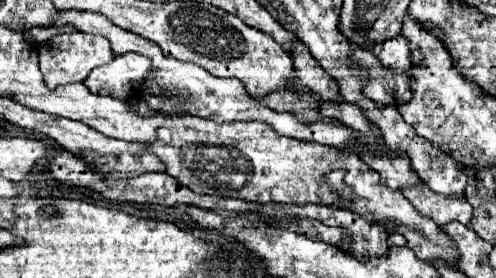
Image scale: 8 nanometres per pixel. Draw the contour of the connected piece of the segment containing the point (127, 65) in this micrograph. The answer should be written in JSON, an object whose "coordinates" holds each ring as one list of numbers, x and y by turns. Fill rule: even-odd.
{"coordinates":[[122,55,122,59,94,69,84,85,94,95,130,99,132,89,138,91,142,87,146,71,150,71,150,59,142,59,142,55]]}

